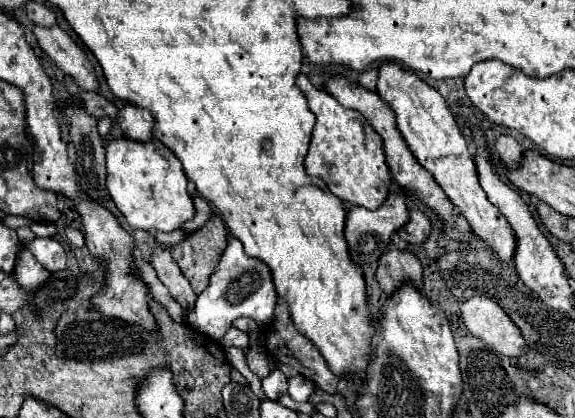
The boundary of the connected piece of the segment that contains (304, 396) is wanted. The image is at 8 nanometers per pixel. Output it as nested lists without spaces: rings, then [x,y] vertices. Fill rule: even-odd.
[[[293,376],[289,378],[289,396],[297,402],[309,402],[311,394],[315,392],[315,384],[311,384],[311,380],[307,380],[305,376]]]

